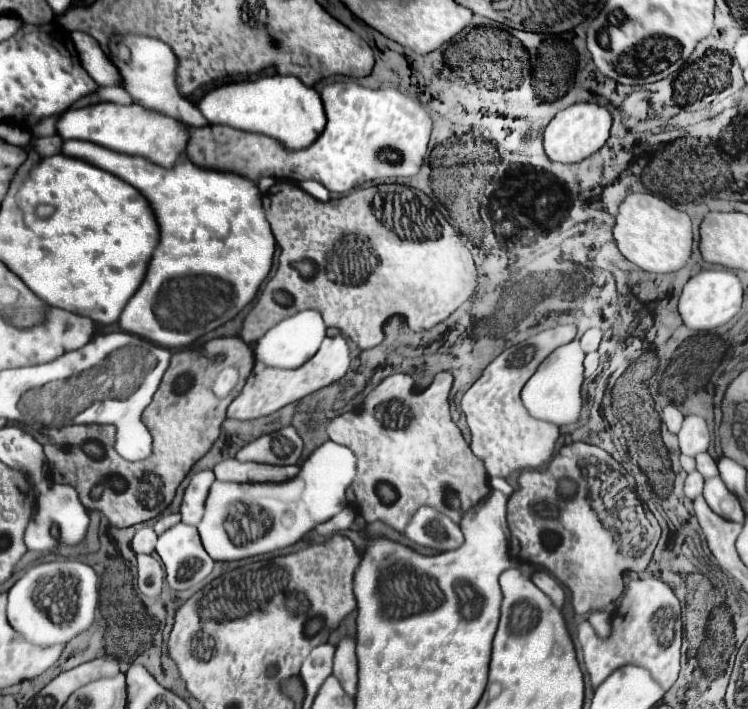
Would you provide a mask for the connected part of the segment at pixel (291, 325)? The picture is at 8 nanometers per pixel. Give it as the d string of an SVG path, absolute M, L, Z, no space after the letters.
M302 310L282 322L278 322L274 328L270 328L256 344L254 356L258 362L264 362L266 366L274 368L298 368L304 362L308 362L316 352L322 340L326 338L326 324L322 320L322 314L316 310Z

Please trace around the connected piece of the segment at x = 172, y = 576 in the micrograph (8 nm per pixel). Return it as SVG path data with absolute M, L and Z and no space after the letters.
M182 522L158 536L156 552L164 562L166 580L174 590L196 586L214 568L214 560L206 554L198 530Z

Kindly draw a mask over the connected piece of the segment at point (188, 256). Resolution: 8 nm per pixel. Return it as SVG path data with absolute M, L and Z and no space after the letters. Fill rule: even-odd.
M66 140L62 152L100 166L102 170L108 170L110 174L138 188L148 198L158 218L160 242L150 260L148 274L118 318L118 326L124 332L136 334L162 348L178 352L192 346L204 334L232 320L256 298L260 284L266 280L272 268L276 242L260 202L260 190L254 182L246 182L246 178L238 178L220 170L198 168L186 154L180 154L172 168L162 168L142 156L120 154L92 142ZM184 276L218 278L232 286L234 298L228 310L210 312L210 324L202 324L200 328L190 330L170 330L162 326L154 312L154 306L158 302L162 284Z

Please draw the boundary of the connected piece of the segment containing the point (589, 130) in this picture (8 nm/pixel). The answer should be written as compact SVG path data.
M580 102L580 104L568 106L554 116L554 120L548 124L544 132L546 154L550 160L562 162L562 164L582 162L584 158L592 156L606 144L606 140L610 138L610 128L612 128L612 114L608 112L606 106L600 106L594 102Z

